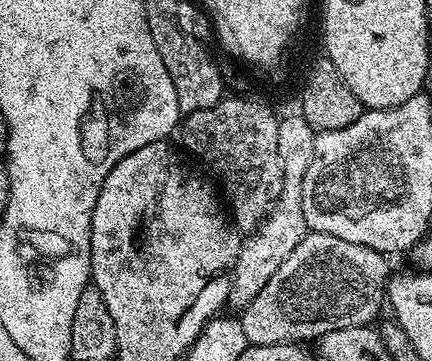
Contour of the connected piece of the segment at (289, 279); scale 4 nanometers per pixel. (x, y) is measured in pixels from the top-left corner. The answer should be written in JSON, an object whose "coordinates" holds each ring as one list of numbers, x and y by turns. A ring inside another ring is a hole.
{"coordinates":[[309,231,291,249,291,257,275,269,275,277,259,289,255,301,251,301,240,312,243,333,250,345,275,345,276,343,304,344,305,339,320,340,322,335,335,329,351,329,363,327,374,322,373,318,387,303,387,288,391,278,389,263,384,254,367,245,355,245,351,241,343,241,339,237,331,237,327,233]]}

